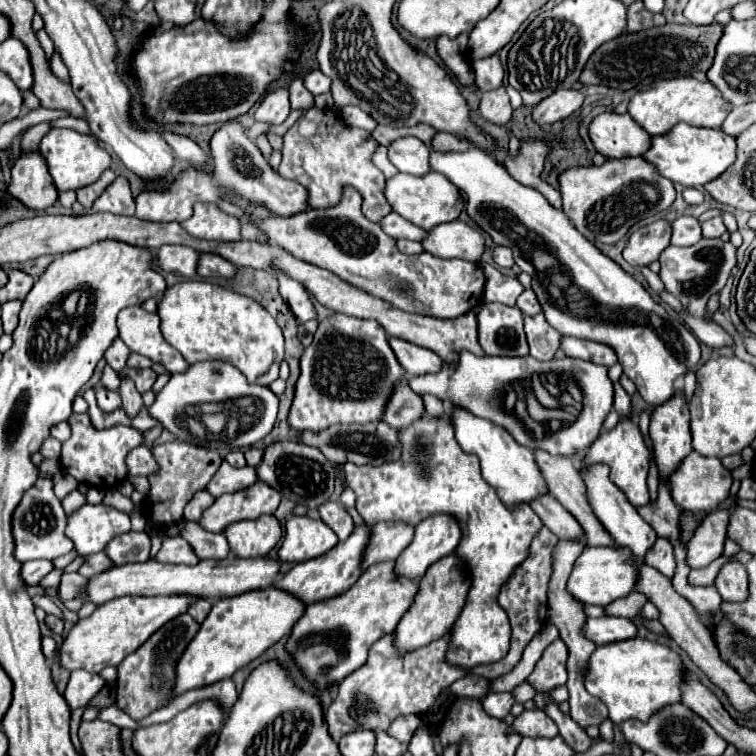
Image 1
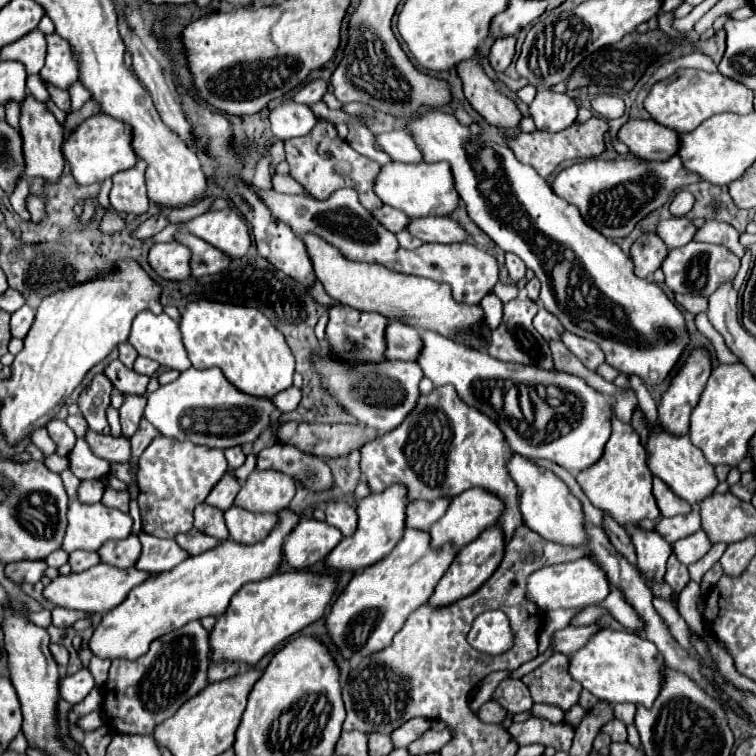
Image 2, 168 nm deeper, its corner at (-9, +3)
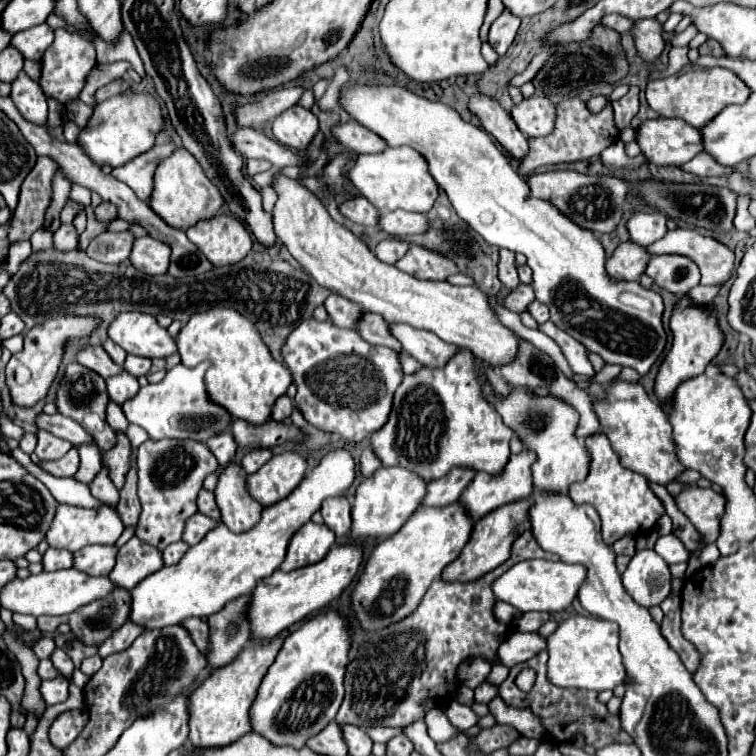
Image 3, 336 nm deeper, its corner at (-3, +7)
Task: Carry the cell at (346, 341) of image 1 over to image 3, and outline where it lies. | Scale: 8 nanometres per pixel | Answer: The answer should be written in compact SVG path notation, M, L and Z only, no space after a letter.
M332 293L326 301L324 301L324 307L330 315L330 321L334 321L334 325L338 327L350 327L354 329L354 325L358 323L358 317L362 315L362 309L352 303L352 301L346 301L344 297Z

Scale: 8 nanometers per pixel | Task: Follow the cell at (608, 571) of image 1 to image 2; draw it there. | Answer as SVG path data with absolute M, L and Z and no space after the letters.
M582 557L572 563L550 565L540 569L540 573L534 573L528 579L526 591L528 591L528 599L532 599L544 611L576 609L576 607L590 607L602 603L610 593L610 583L602 567L598 567L590 557Z

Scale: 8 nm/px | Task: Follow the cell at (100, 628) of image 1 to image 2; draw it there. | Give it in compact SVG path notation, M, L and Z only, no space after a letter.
M284 509L280 513L278 527L260 543L242 545L232 539L222 541L222 545L208 549L200 555L186 559L170 571L152 575L140 587L132 589L130 595L116 609L102 615L100 623L94 627L94 633L88 641L90 651L100 659L138 659L144 655L154 639L160 635L180 629L192 619L202 619L206 615L220 617L232 595L250 581L260 581L272 575L280 565L284 537L300 521L298 515Z

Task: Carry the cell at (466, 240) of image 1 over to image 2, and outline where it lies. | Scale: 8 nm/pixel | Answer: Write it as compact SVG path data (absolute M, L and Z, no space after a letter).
M428 217L428 219L412 219L408 231L422 239L424 243L462 243L468 239L466 229L450 219L450 217Z

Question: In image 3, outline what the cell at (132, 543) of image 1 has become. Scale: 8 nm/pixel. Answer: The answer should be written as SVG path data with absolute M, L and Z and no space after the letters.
M92 545L86 549L80 549L78 553L74 553L74 569L92 575L92 577L100 577L100 575L108 575L110 569L116 563L116 547L114 545Z

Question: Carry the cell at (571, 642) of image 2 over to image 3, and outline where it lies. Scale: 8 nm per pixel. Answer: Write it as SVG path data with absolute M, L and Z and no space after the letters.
M514 631L498 647L498 661L504 667L514 667L518 663L528 661L530 657L534 657L542 649L546 649L546 639L540 637L538 633Z

